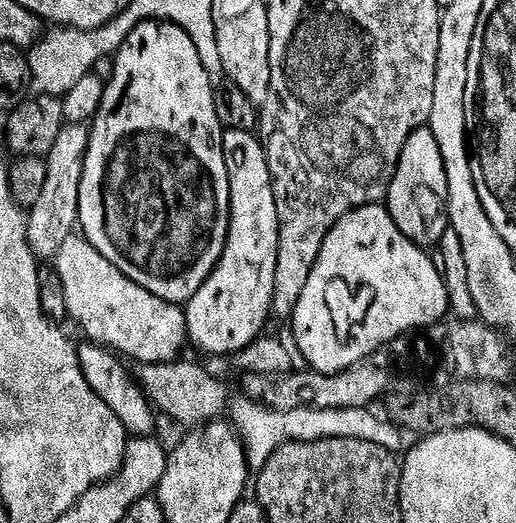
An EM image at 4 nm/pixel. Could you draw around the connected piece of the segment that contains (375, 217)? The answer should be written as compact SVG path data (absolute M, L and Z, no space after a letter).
M370 205L349 212L333 226L331 233L327 233L327 241L323 241L315 269L311 269L311 278L303 288L303 297L299 297L299 305L295 305L293 310L292 342L296 354L300 358L302 355L312 370L324 375L334 375L363 361L381 347L388 347L391 337L398 335L401 327L429 323L429 319L439 318L441 311L451 304L441 274L432 258L397 228L384 206Z

